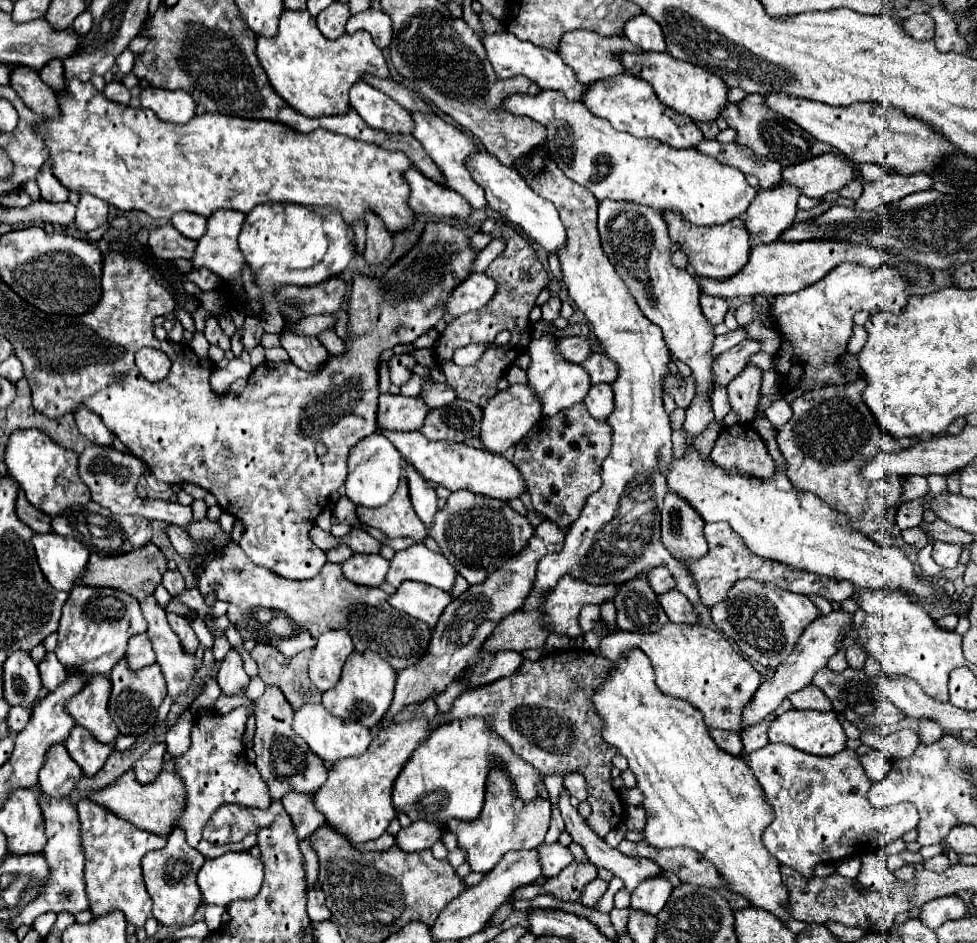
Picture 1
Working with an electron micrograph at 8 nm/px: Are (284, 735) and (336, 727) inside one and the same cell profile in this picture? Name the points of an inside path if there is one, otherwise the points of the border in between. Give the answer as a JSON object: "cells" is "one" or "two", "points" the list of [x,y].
{"cells":"two","points":[[295,711],[292,724],[294,732],[301,736],[310,747],[310,750],[324,761]]}

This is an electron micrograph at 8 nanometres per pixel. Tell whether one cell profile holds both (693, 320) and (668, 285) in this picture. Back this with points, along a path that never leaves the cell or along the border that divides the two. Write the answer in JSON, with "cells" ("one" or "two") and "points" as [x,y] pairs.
{"cells":"one","points":[[675,304]]}

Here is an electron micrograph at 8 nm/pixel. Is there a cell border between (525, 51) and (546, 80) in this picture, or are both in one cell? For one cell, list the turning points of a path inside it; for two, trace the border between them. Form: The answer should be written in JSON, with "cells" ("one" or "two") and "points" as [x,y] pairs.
{"cells":"one","points":[[537,64]]}

